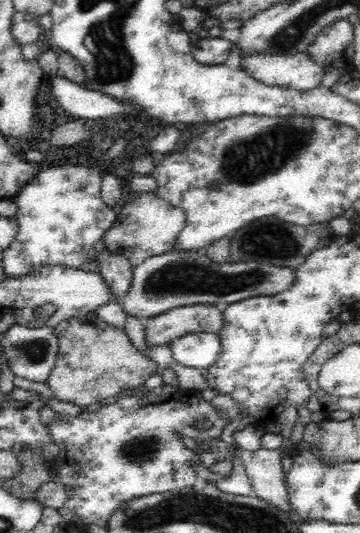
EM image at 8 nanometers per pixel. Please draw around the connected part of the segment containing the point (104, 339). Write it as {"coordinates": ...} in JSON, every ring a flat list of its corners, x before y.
{"coordinates":[[95,313,83,317,63,319,55,328,54,336,58,339,58,350,54,367,45,384,53,391,53,396,61,400,75,403,81,407,113,397,124,390,137,389,145,385,145,381,160,371,159,365,139,351,127,333,125,327,114,327,102,321]]}

